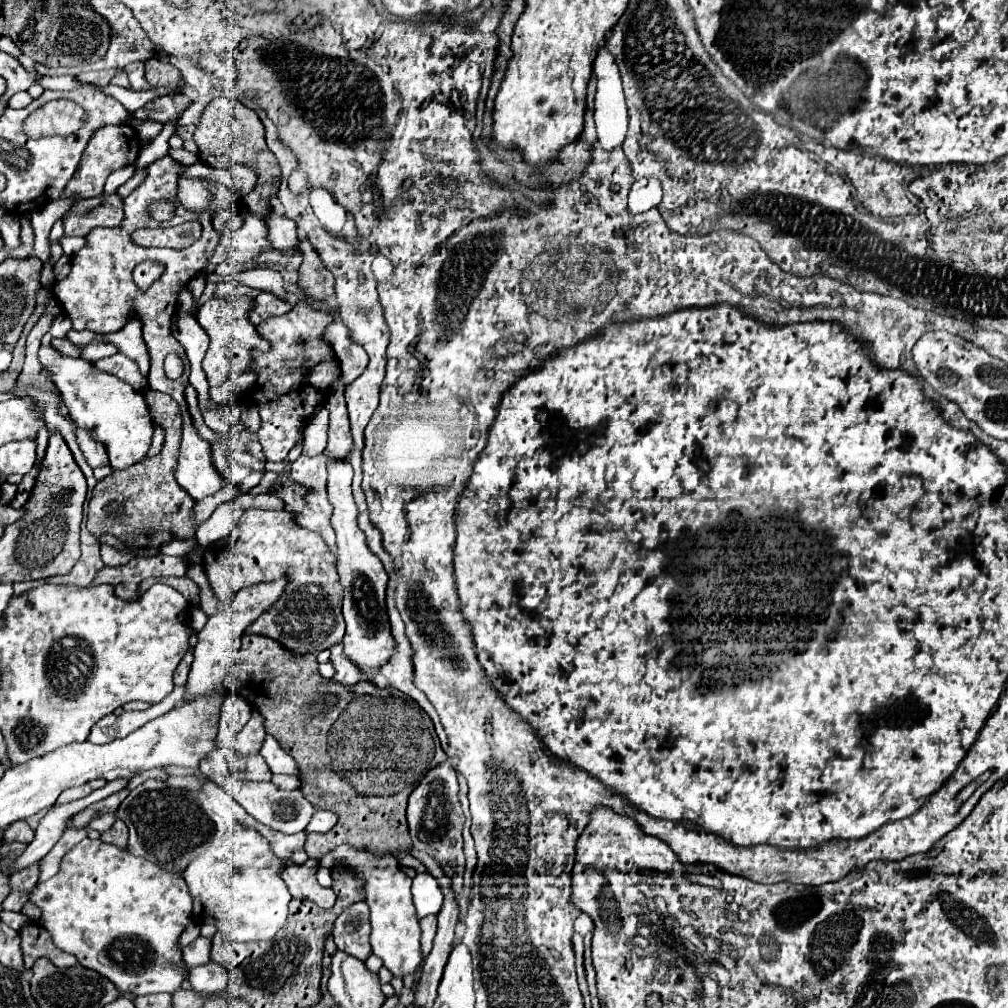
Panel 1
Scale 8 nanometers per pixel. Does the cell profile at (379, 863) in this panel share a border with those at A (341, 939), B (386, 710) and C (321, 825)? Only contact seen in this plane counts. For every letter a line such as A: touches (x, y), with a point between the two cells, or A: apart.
A: touches (370, 924)
B: touches (358, 850)
C: apart

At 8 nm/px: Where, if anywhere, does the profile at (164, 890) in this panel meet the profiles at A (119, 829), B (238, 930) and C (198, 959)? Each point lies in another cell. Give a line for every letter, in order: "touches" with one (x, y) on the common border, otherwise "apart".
A: touches (113, 843)
B: touches (190, 893)
C: touches (183, 959)

